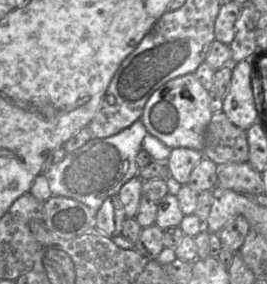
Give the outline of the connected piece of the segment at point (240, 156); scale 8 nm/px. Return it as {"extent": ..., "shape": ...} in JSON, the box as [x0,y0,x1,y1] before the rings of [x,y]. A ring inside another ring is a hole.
{"extent":[202,111,248,165],"shape":[[[223,111],[213,113],[205,130],[202,154],[216,165],[248,162],[246,130],[233,124]]]}

